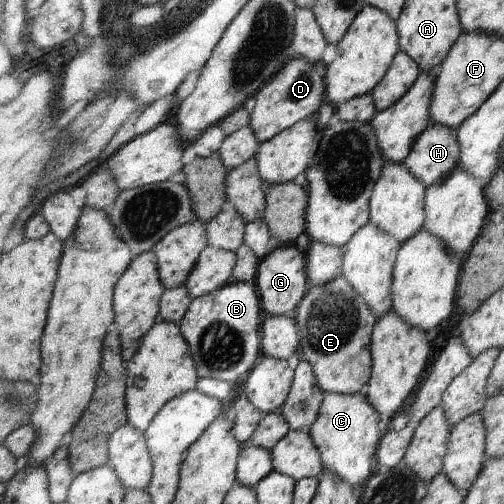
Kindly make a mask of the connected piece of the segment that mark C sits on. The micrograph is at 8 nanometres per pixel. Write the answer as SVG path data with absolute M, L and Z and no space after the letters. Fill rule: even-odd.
M325 393L319 417L309 433L321 454L324 470L335 472L351 488L361 487L362 482L367 482L373 474L373 460L384 436L377 428L380 420L374 404L363 393Z

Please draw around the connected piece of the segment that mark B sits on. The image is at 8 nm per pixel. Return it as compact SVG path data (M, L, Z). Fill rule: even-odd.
M233 281L223 288L205 296L193 299L187 313L179 324L183 337L190 345L192 357L198 366L199 382L197 390L211 398L217 398L224 405L233 396L234 383L248 376L257 365L257 358L261 352L261 298L257 290L247 282Z

